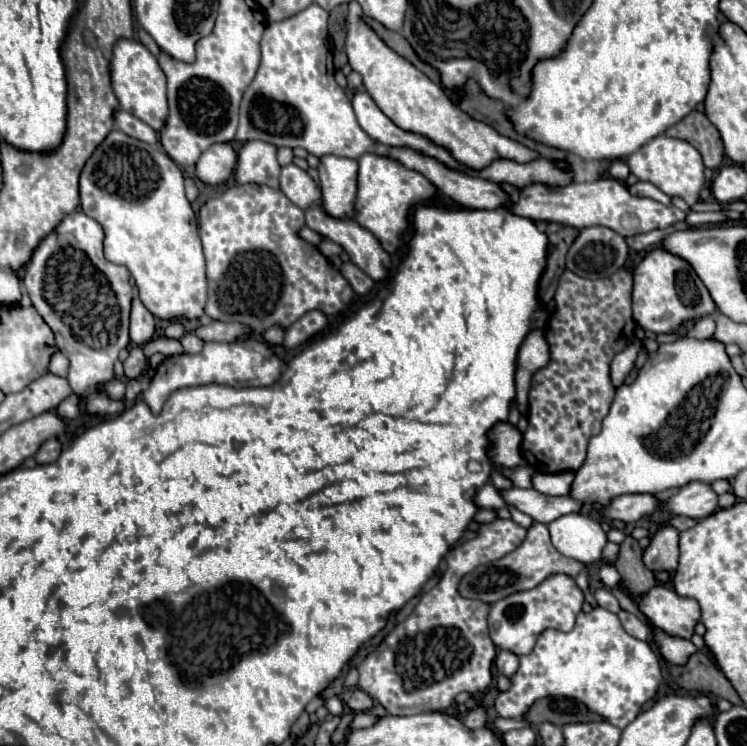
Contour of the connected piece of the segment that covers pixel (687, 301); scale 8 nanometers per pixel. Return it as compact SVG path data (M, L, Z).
M663 247L651 249L633 269L633 319L641 329L667 333L683 321L699 319L715 311L715 303L693 267Z

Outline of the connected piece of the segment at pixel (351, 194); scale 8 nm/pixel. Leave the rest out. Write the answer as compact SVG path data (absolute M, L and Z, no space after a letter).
M329 155L329 159L321 159L317 173L323 191L323 211L327 211L327 215L335 215L335 219L353 219L357 161Z

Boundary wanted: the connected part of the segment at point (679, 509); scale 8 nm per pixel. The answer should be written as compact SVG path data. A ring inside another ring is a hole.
M693 481L679 489L677 495L673 495L665 505L665 511L671 515L683 515L691 519L703 519L717 511L717 493L707 483Z

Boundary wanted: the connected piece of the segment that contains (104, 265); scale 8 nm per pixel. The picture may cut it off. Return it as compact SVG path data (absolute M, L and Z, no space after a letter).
M83 211L67 213L59 225L47 235L39 253L35 249L33 259L25 267L25 289L33 307L43 321L55 331L55 343L59 351L71 361L67 381L73 393L87 399L89 415L115 415L125 409L123 401L111 401L105 395L93 393L101 383L113 379L113 363L129 339L129 311L135 296L130 273L103 255L103 227Z

